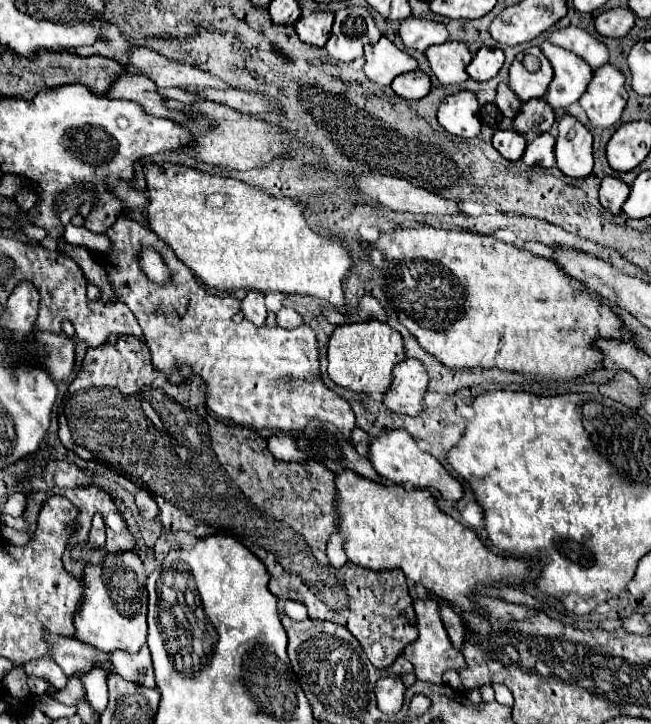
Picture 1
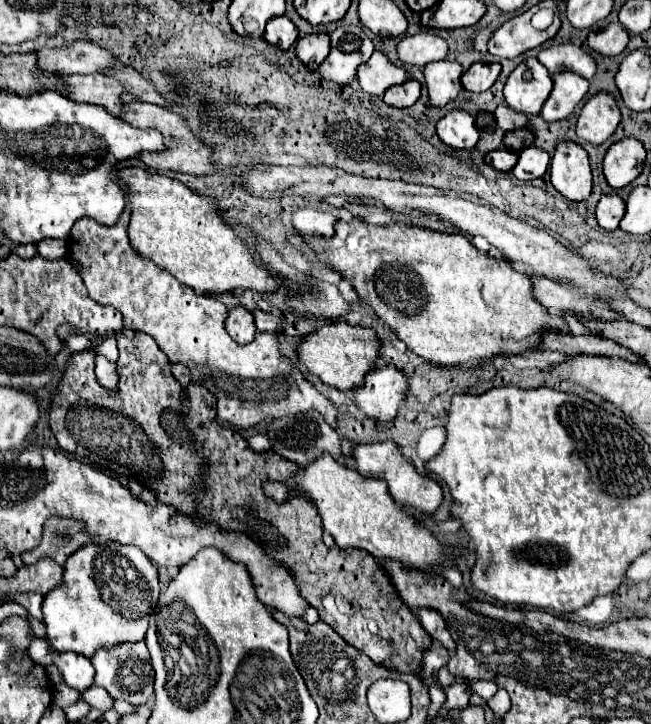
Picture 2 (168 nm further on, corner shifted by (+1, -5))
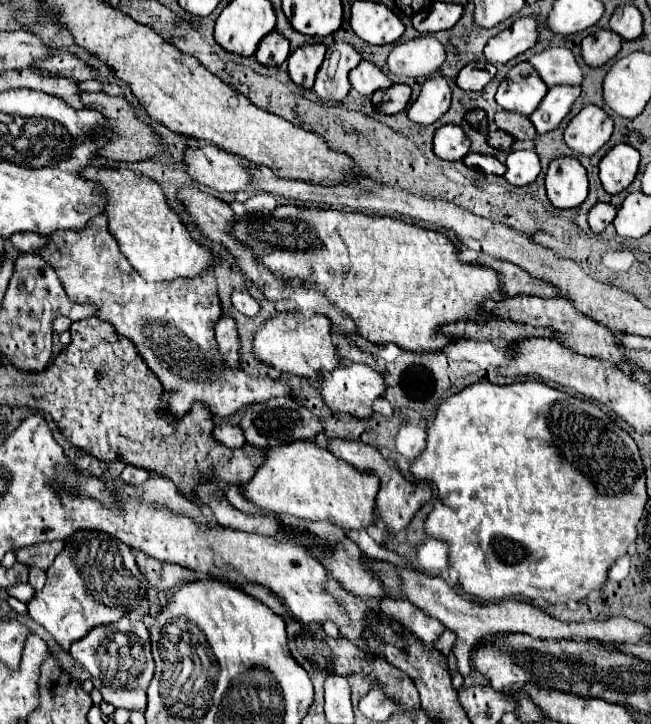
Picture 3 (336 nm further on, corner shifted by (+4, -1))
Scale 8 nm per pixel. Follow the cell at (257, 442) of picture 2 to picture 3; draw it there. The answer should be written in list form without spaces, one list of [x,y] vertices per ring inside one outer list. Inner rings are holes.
[[[231,424],[215,426],[213,436],[215,436],[221,444],[225,444],[227,448],[241,448],[241,446],[245,444],[245,438],[243,438],[239,426],[231,426]]]

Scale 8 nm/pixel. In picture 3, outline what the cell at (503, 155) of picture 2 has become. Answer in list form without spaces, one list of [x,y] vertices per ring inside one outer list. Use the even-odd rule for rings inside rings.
[[[471,152],[471,154],[467,154],[467,156],[463,158],[463,162],[465,162],[467,166],[479,168],[479,170],[483,170],[483,172],[487,172],[487,174],[499,174],[499,176],[505,174],[505,164],[501,164],[501,162],[499,162],[495,156],[491,156],[491,154]]]

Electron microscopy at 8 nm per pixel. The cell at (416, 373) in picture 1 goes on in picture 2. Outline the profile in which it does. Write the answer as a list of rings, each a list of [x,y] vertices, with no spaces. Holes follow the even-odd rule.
[[[380,364],[366,374],[362,386],[354,388],[354,402],[372,420],[394,420],[406,388],[408,382],[398,368]]]

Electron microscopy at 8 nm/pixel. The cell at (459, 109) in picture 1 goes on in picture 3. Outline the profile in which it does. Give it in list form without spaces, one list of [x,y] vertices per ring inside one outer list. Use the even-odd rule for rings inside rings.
[[[445,124],[435,130],[433,150],[443,160],[461,160],[469,152],[469,138],[461,126]]]

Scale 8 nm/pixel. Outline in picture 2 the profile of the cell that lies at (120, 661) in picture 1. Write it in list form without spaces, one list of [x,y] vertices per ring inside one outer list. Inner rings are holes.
[[[122,642],[114,644],[110,648],[100,648],[90,658],[94,670],[96,670],[96,686],[106,688],[114,700],[128,700],[134,706],[140,704],[152,704],[154,700],[154,670],[150,664],[150,654],[146,648],[146,642]]]

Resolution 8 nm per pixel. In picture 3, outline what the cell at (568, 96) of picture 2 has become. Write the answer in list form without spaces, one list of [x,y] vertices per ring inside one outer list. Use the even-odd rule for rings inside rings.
[[[553,86],[541,100],[539,108],[529,116],[537,132],[549,132],[559,126],[559,122],[569,114],[573,102],[581,94],[581,86]]]

